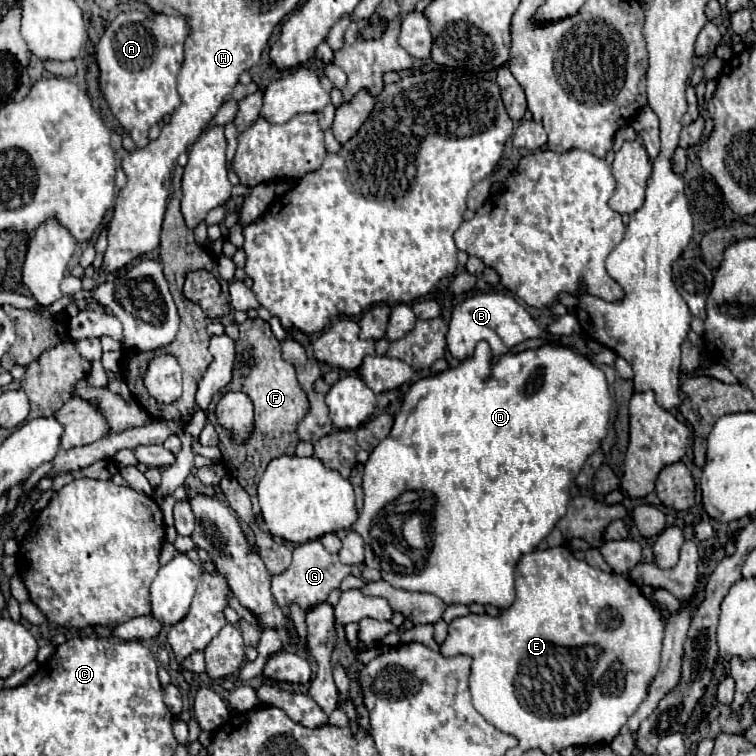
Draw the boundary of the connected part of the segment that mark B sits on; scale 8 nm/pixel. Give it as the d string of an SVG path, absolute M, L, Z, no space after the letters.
M475 294L465 298L461 304L453 308L447 332L447 348L453 358L465 360L473 354L475 344L479 340L487 340L491 344L493 356L501 356L509 352L515 344L525 342L529 338L543 338L543 330L535 324L529 312L507 294Z

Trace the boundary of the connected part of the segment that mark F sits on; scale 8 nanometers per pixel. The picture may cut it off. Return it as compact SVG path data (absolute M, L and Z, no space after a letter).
M261 318L255 320L245 320L243 324L231 324L225 328L227 336L231 336L237 344L237 358L235 358L235 366L233 366L233 378L227 384L227 388L223 388L223 392L245 392L249 398L253 398L255 404L255 432L251 434L251 438L245 444L235 444L231 440L231 434L225 430L219 430L217 426L217 434L219 434L219 450L221 450L221 462L225 468L235 468L233 476L237 478L237 482L245 488L245 492L249 496L257 494L257 482L263 474L263 470L267 468L267 464L277 458L277 456L293 456L295 454L295 446L297 446L297 424L299 420L303 420L303 416L307 414L309 402L307 402L307 394L301 390L297 376L295 376L295 368L285 362L281 358L281 342L271 334L271 328L267 322L263 322Z

